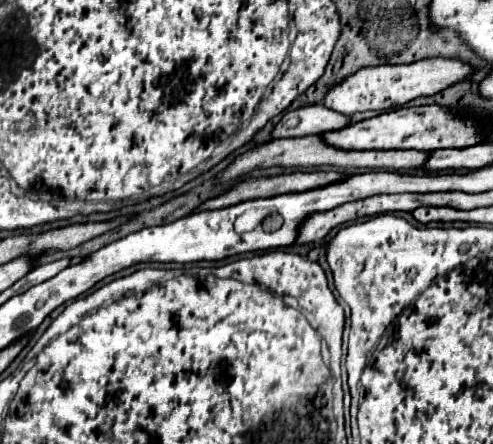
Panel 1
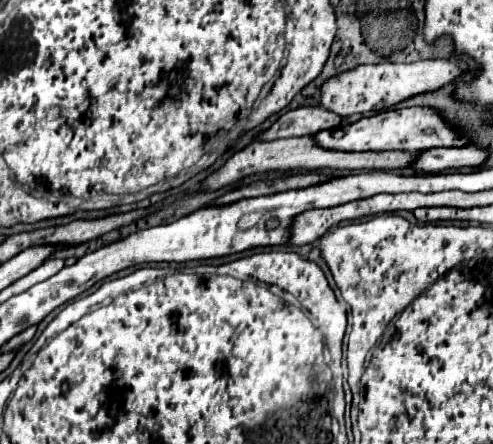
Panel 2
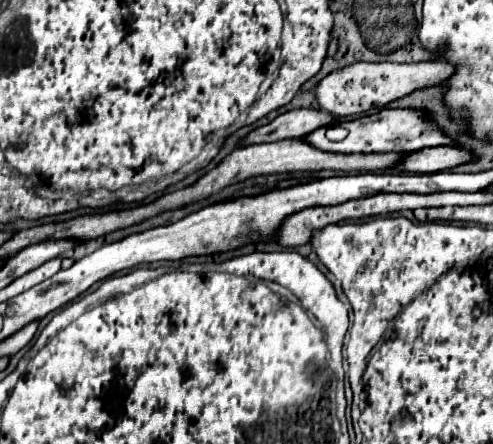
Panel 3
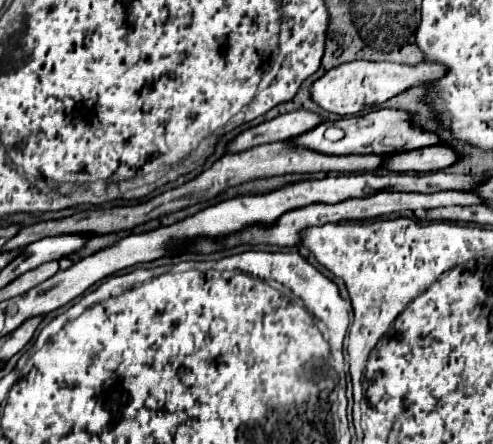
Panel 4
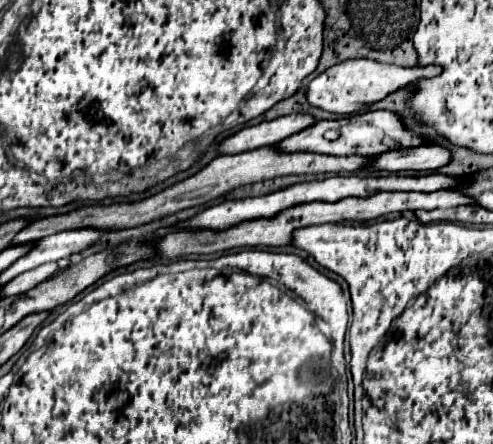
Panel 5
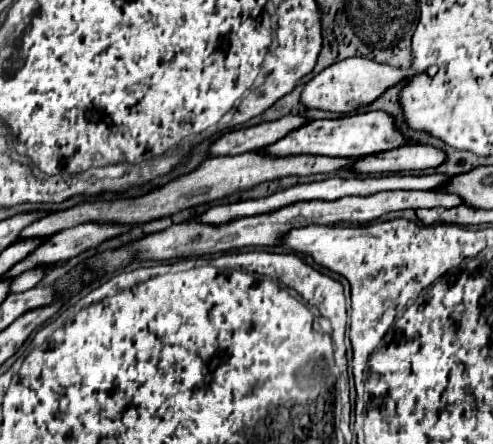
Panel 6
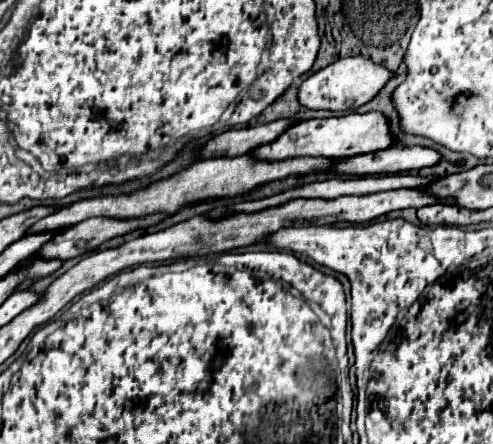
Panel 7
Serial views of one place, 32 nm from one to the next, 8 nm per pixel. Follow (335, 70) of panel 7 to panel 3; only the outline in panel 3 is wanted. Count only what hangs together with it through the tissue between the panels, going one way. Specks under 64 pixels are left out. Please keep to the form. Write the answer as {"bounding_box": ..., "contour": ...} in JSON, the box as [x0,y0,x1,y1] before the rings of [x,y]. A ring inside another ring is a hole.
{"bounding_box":[316,60,454,118],"contour":[[[428,60],[416,64],[394,64],[394,62],[380,62],[380,64],[354,64],[352,68],[342,68],[340,72],[328,74],[316,86],[316,98],[322,110],[336,114],[340,118],[362,114],[372,108],[386,108],[390,102],[400,100],[414,90],[440,86],[452,78],[454,66],[446,60]]]}

